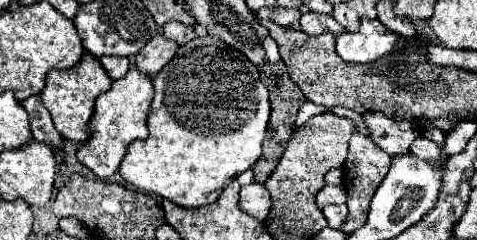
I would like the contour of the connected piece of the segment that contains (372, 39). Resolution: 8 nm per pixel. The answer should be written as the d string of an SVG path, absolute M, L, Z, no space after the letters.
M364 18L358 32L344 32L336 36L336 52L346 62L374 62L390 54L400 42L400 36L388 32L380 20Z

